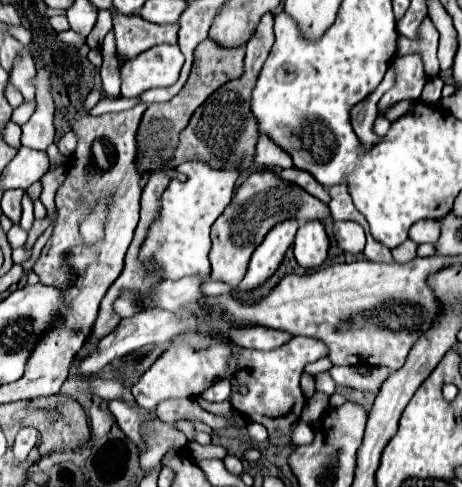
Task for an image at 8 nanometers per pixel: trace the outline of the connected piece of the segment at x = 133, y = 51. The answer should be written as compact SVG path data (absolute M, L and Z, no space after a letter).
M116 16L114 34L118 52L126 58L136 58L156 44L176 44L178 24L152 24L142 16Z

